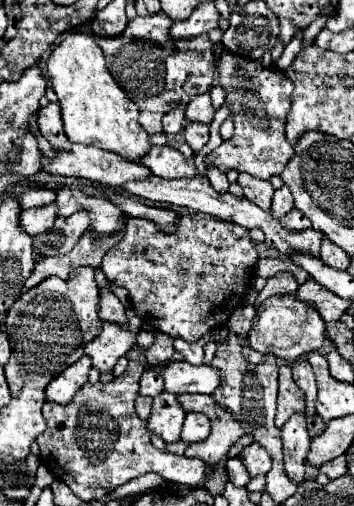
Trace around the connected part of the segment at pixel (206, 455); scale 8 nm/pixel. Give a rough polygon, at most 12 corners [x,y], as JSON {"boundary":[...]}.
{"boundary":[[179,394],[188,411],[212,421],[206,441],[188,445],[184,456],[206,463],[228,459],[244,435],[232,413],[206,394]]}

